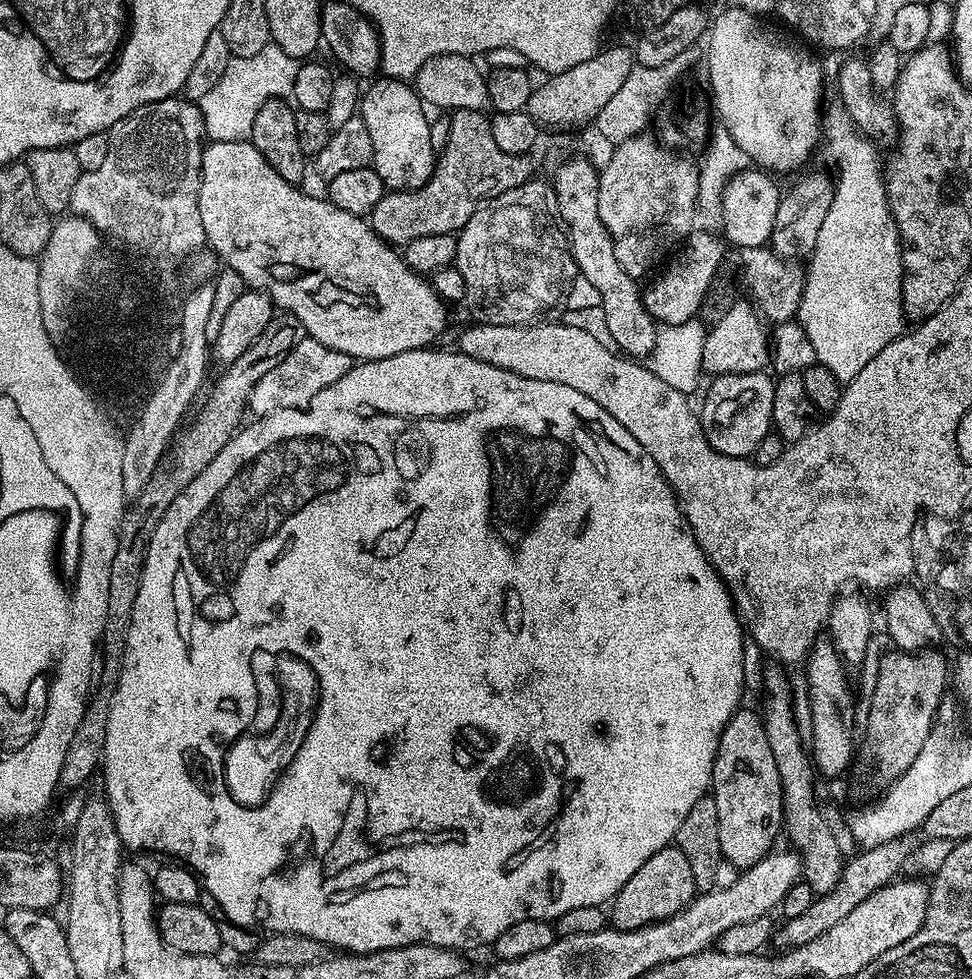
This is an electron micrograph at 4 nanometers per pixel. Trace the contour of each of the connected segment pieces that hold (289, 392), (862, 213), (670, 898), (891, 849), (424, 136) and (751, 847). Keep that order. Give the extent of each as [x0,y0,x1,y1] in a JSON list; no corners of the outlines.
[[247,338,353,417],[798,106,906,382],[610,846,697,932],[770,835,914,950],[359,78,438,192],[710,706,784,870]]

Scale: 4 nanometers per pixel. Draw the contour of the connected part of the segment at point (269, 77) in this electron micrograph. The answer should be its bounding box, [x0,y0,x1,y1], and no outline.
[198,43,297,142]

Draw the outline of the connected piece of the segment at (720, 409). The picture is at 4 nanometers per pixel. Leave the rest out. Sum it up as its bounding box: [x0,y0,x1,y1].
[698,371,776,458]

